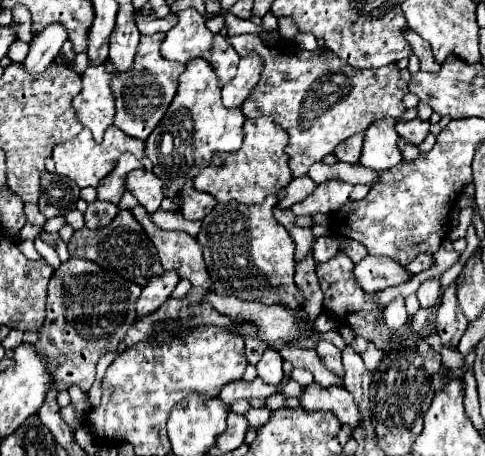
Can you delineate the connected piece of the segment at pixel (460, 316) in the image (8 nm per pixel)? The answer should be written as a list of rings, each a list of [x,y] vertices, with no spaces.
[[[452,281],[442,295],[442,303],[440,303],[438,317],[436,317],[436,331],[440,333],[442,343],[446,347],[456,349],[466,327],[468,327],[468,321],[456,299],[456,281]]]

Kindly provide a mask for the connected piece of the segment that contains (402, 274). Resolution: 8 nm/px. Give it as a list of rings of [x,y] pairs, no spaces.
[[[366,255],[354,267],[354,275],[358,285],[368,293],[396,287],[400,283],[410,281],[412,277],[412,273],[406,271],[398,261],[392,261],[388,257],[372,257],[372,255]]]

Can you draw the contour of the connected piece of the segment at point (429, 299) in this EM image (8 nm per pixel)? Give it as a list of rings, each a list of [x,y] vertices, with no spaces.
[[[430,279],[430,281],[424,281],[418,289],[418,301],[420,301],[420,307],[422,309],[428,309],[432,305],[436,305],[438,301],[438,291],[440,291],[440,281],[438,279]]]

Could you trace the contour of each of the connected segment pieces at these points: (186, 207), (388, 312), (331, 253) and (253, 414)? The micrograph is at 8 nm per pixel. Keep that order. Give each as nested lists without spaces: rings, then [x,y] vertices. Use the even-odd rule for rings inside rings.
[[[188,181],[188,185],[184,185],[182,191],[182,215],[190,221],[202,221],[216,205],[218,201],[202,191],[196,191],[192,187],[192,181]]]
[[[398,295],[396,298],[392,299],[385,307],[383,321],[390,329],[394,329],[394,331],[400,329],[400,327],[408,321],[405,298],[402,297],[402,295]]]
[[[333,236],[316,238],[313,245],[313,257],[317,263],[324,263],[334,257],[339,250],[339,241]]]
[[[250,407],[250,409],[244,413],[244,417],[248,417],[248,425],[250,425],[252,429],[256,429],[256,427],[264,425],[264,423],[270,419],[270,409],[266,409],[266,407],[252,409],[252,407]]]

